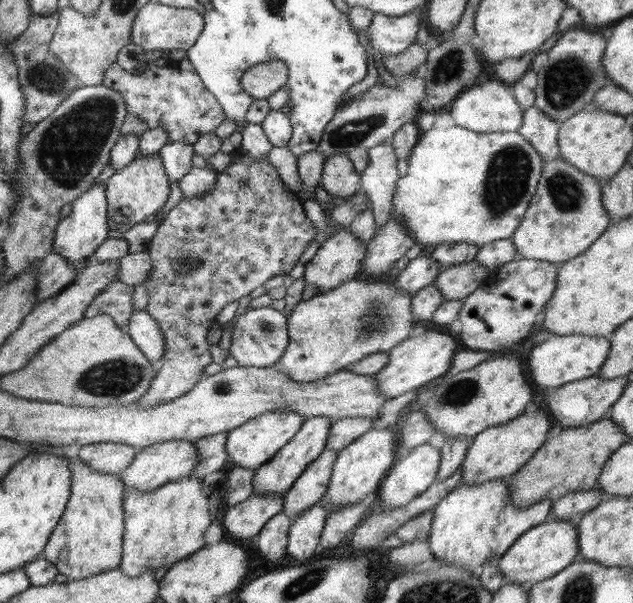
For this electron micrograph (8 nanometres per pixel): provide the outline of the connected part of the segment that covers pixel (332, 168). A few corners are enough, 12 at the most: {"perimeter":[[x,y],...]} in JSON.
{"perimeter":[[347,155],[330,156],[321,177],[332,197],[347,199],[361,176]]}

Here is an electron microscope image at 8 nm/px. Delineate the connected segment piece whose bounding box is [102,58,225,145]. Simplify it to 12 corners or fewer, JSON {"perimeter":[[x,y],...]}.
{"perimeter":[[188,58],[104,84],[169,142],[193,145],[225,119]]}

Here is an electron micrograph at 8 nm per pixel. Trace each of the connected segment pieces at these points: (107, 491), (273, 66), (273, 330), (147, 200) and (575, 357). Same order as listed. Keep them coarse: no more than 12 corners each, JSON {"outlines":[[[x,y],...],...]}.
{"outlines":[[[69,460],[71,495],[43,552],[78,581],[119,567],[125,490]],[[282,61],[248,68],[240,79],[252,99],[268,99],[288,82]],[[248,308],[233,324],[238,366],[278,362],[289,343],[286,315]],[[159,153],[105,182],[109,230],[156,215],[170,194]],[[551,336],[530,350],[531,384],[548,390],[598,374],[604,336]]]}

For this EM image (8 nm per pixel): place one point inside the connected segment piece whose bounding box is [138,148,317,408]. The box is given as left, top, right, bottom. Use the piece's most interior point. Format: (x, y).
(213, 249)

